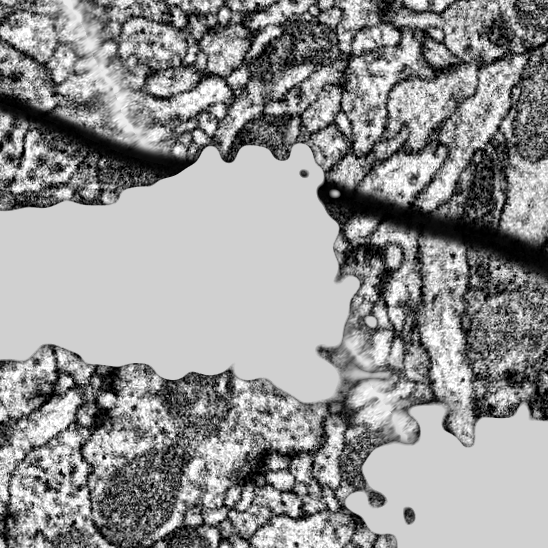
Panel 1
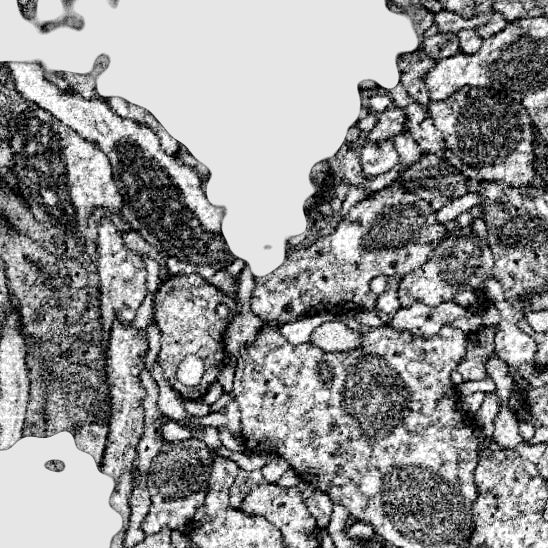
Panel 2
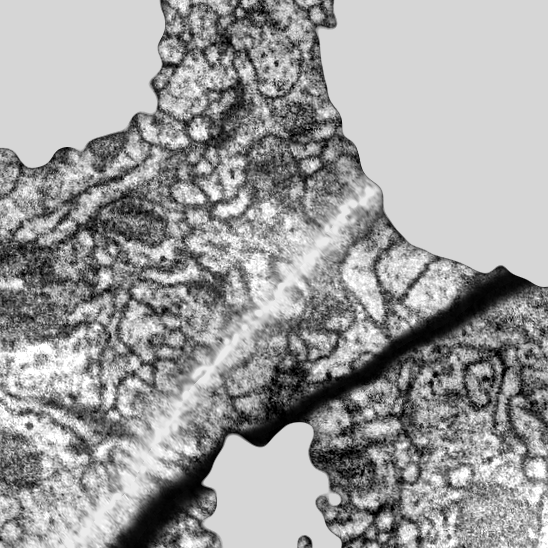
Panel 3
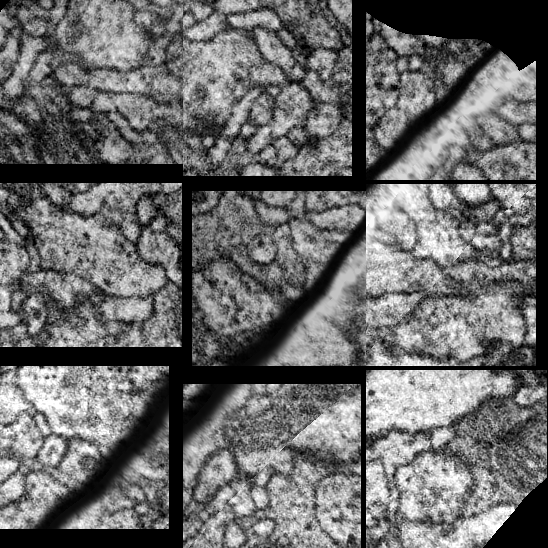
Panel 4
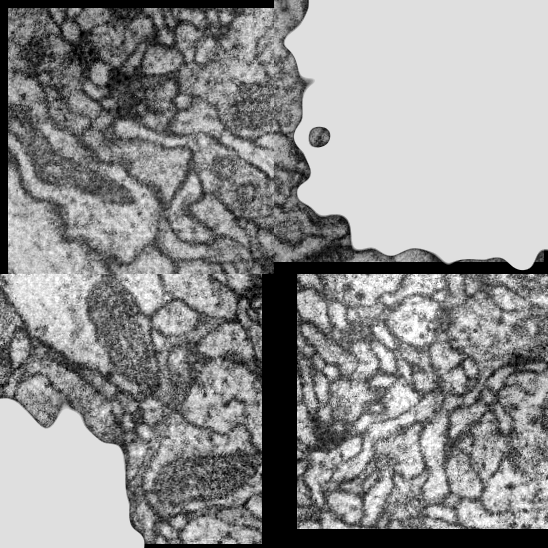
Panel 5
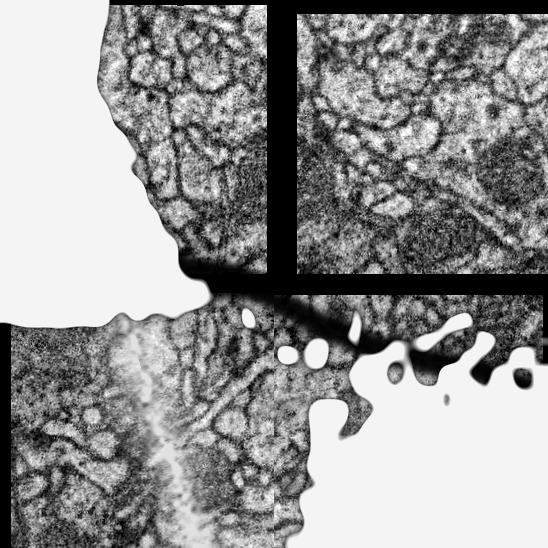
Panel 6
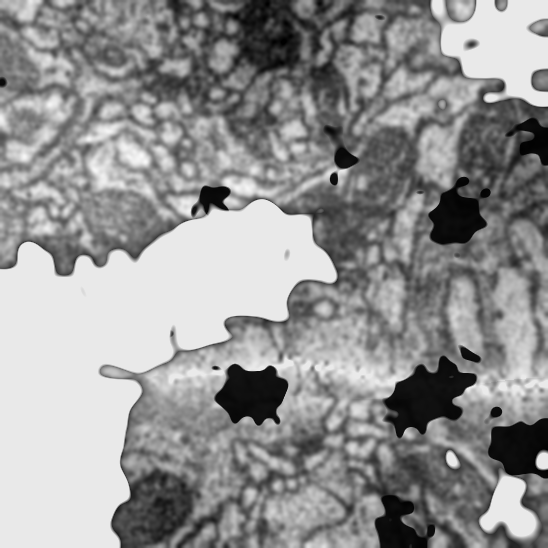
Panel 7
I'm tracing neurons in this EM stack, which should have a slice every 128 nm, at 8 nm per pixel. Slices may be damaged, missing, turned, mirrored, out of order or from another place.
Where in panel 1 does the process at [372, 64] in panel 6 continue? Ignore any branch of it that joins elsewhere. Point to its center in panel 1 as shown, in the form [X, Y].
[193, 45]

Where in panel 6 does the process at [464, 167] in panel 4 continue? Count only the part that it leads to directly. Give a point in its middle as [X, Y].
[145, 70]

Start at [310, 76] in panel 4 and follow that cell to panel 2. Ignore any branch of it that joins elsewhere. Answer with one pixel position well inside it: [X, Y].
[410, 69]

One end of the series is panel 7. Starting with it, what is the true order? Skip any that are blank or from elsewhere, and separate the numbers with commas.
7, 2, 1, 6, 3, 5, 4

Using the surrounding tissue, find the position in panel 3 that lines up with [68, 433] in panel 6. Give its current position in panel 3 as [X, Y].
[487, 415]

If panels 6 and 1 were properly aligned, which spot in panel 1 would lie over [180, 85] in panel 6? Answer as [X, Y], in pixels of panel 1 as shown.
[345, 60]

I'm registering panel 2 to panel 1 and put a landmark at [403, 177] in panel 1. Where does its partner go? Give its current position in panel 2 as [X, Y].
[128, 157]

